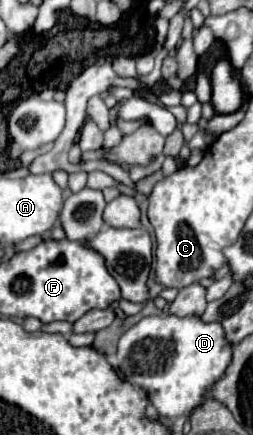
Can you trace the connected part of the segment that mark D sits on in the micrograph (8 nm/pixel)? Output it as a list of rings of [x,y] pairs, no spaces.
[[[201,315],[145,317],[119,339],[117,365],[129,383],[149,393],[151,405],[161,417],[173,419],[189,415],[205,401],[207,391],[225,377],[233,347],[219,321],[207,323]]]

